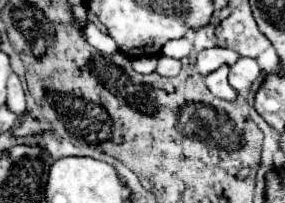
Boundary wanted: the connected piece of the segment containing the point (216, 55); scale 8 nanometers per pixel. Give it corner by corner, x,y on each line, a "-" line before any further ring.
211,48
211,50
203,50
197,56
195,68
201,76
207,76
211,72
215,72
217,68
221,68
223,64
233,66
237,62
239,54
235,54
235,50
227,50
227,48

